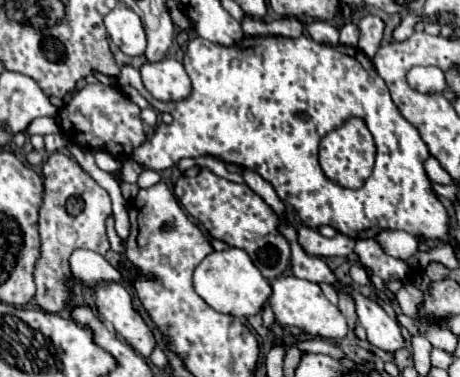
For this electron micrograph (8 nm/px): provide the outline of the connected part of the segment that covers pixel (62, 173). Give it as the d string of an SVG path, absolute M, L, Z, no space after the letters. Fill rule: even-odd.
M54 152L44 162L44 198L40 206L40 258L34 268L36 282L36 300L46 312L68 310L72 304L72 292L66 286L70 278L68 258L76 248L88 248L98 254L106 254L110 250L106 238L106 218L112 214L112 200L108 192L100 188L82 168L80 164L62 152Z

